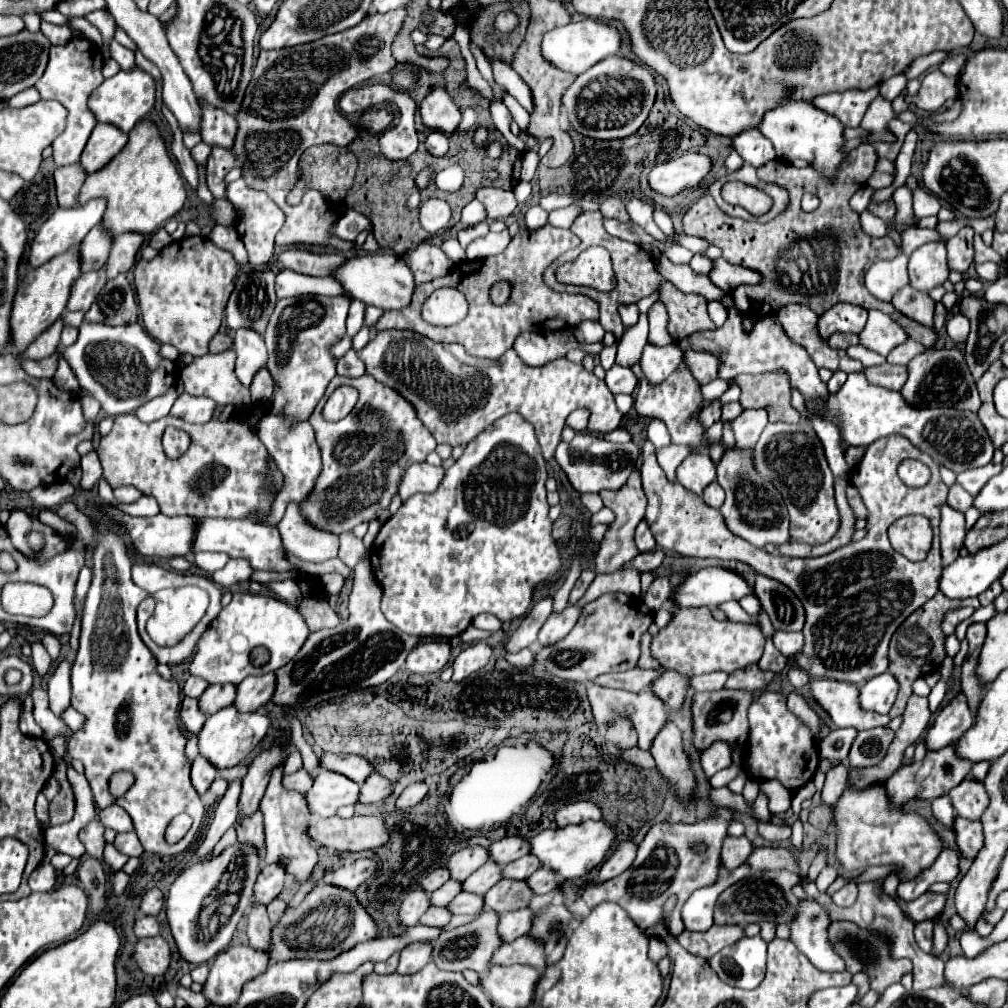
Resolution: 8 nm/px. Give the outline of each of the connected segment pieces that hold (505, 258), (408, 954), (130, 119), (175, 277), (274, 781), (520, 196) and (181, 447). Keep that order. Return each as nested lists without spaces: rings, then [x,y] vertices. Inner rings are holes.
[[[525,218],[519,222],[519,232],[513,236],[511,244],[505,248],[505,252],[497,256],[489,256],[485,260],[477,262],[461,262],[453,268],[453,272],[431,280],[427,284],[419,284],[413,292],[413,300],[409,306],[393,312],[385,312],[379,322],[373,326],[375,332],[383,330],[413,330],[417,334],[423,334],[435,342],[459,342],[465,346],[465,350],[471,356],[491,358],[497,360],[507,348],[513,346],[515,338],[521,332],[553,332],[563,328],[573,328],[581,320],[597,320],[597,302],[583,294],[567,294],[567,292],[555,292],[551,290],[545,280],[543,272],[549,268],[555,258],[559,258],[563,252],[571,250],[573,246],[579,246],[580,239],[571,230],[561,230],[551,224],[545,224],[539,230],[529,230],[525,224]],[[507,280],[511,284],[511,296],[503,306],[491,306],[489,302],[489,286],[493,282]],[[451,286],[465,294],[469,302],[469,314],[465,320],[461,320],[455,326],[425,326],[425,322],[419,318],[419,304],[425,300],[433,290]]]
[[[417,942],[417,944],[409,944],[401,950],[401,960],[399,960],[399,974],[413,974],[419,968],[423,968],[433,954],[433,946],[425,944],[425,942]]]
[[[141,68],[121,70],[113,78],[107,78],[99,88],[95,88],[89,96],[89,108],[93,110],[97,122],[111,122],[119,126],[123,132],[129,132],[155,104],[155,80],[151,74]]]
[[[189,236],[173,242],[165,250],[161,250],[153,260],[139,260],[135,268],[135,288],[139,296],[139,308],[143,316],[145,330],[157,338],[161,344],[169,342],[173,344],[179,354],[191,354],[191,356],[203,356],[207,354],[207,344],[211,336],[219,330],[223,320],[223,310],[229,300],[229,294],[233,292],[233,278],[237,274],[237,262],[233,256],[215,244],[211,244],[203,236]]]
[[[281,768],[273,770],[267,792],[265,792],[259,808],[265,818],[265,844],[267,844],[267,852],[265,852],[263,862],[265,864],[271,864],[271,862],[285,864],[287,870],[291,874],[295,874],[295,878],[307,880],[315,862],[317,862],[317,850],[313,846],[313,840],[309,840],[309,836],[305,836],[305,824],[309,824],[311,812],[309,812],[309,806],[305,804],[303,794],[287,792],[283,788]]]
[[[520,181],[513,190],[518,203],[526,202],[532,194],[532,185],[528,181]]]
[[[167,428],[165,434],[163,434],[163,448],[165,448],[165,454],[169,458],[181,458],[187,448],[189,448],[189,438],[183,430],[175,430],[175,428]]]

